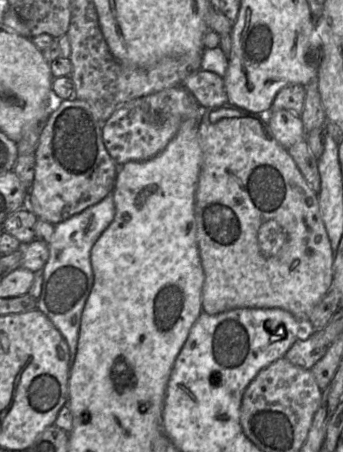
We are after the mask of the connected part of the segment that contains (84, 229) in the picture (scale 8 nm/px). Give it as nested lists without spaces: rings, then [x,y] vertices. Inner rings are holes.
[[[109,194],[99,203],[54,225],[54,232],[48,244],[49,258],[42,269],[42,289],[37,299],[36,309],[50,319],[67,341],[70,351],[69,371],[77,352],[82,311],[94,283],[90,252],[100,235],[114,219],[114,215],[114,199],[113,195]]]

